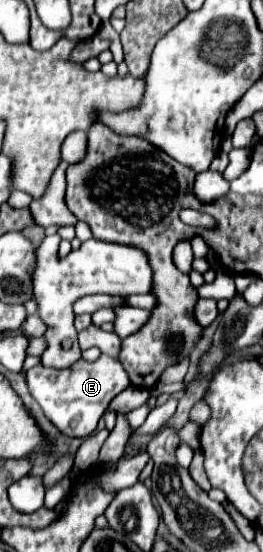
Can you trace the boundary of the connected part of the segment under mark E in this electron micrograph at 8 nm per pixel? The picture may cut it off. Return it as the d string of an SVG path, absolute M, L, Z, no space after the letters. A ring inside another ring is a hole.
M101 355L97 361L89 362L79 359L67 369L53 369L53 367L31 367L27 371L27 385L33 399L41 405L45 417L67 437L89 437L99 423L109 401L125 391L131 381L123 369L123 365L109 357Z

